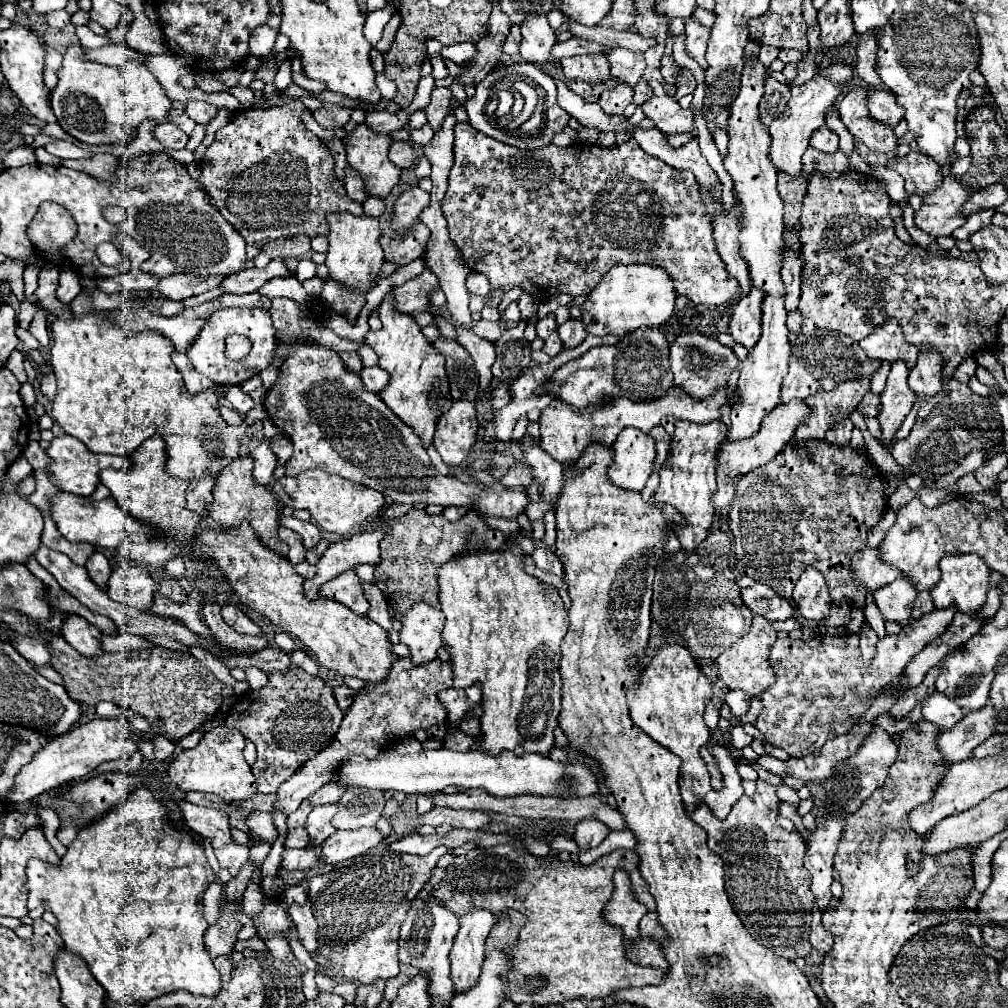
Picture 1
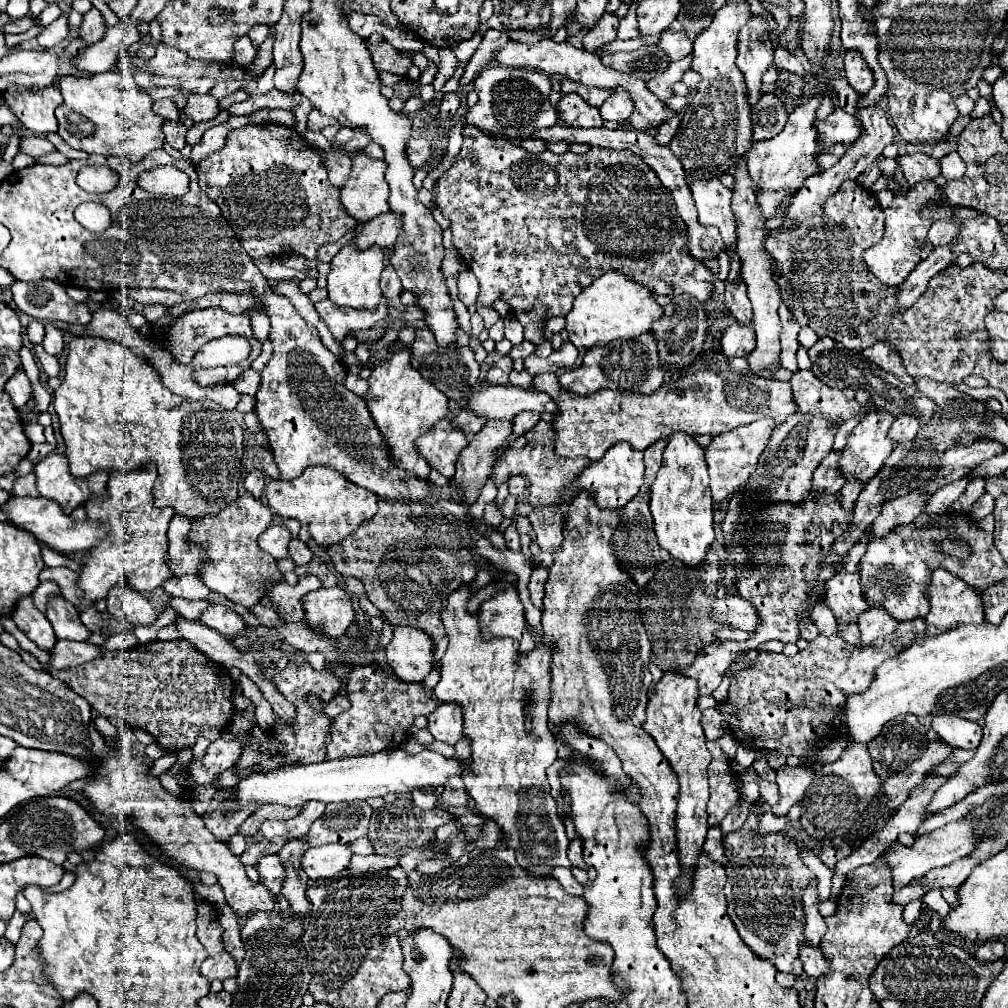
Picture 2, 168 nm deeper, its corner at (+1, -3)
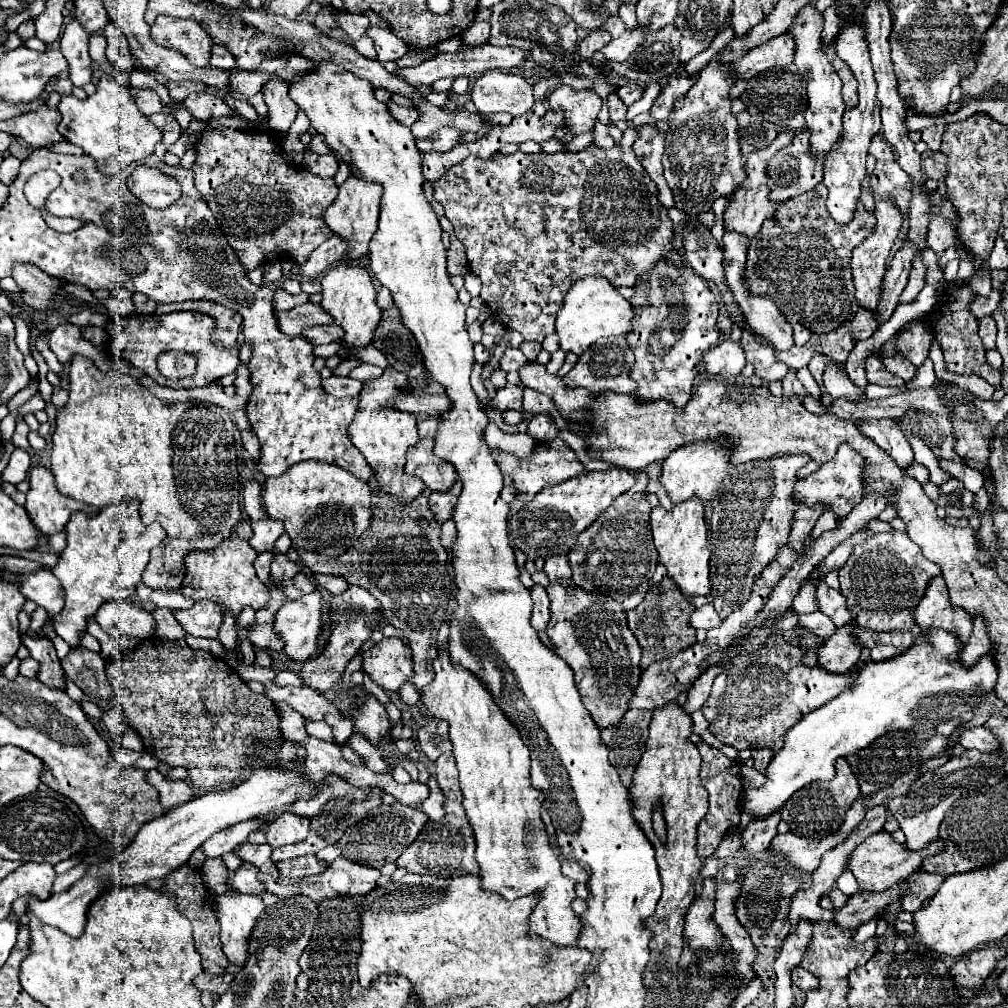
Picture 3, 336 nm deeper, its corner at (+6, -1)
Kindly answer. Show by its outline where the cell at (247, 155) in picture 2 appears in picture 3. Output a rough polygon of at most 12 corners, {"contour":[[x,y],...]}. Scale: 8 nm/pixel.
{"contour":[[218,127],[196,141],[198,191],[246,273],[302,265],[330,239],[334,179],[278,139]]}

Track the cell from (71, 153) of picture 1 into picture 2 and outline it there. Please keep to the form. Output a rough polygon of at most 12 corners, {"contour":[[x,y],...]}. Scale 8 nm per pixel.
{"contour":[[37,135],[23,137],[19,149],[31,157],[55,151],[53,143]]}

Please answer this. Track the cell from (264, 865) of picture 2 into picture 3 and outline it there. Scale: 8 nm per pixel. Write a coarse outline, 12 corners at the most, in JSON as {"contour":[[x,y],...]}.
{"contour":[[240,865],[228,887],[240,893],[262,895],[258,869]]}

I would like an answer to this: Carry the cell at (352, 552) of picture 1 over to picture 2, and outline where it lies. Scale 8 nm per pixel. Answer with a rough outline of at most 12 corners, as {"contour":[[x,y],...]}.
{"contour":[[315,575],[297,585],[281,579],[269,589],[277,613],[287,623],[305,619],[301,599],[321,589]]}

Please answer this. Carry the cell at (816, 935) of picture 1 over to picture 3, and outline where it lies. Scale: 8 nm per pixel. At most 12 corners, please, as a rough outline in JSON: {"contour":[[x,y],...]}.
{"contour":[[796,967],[792,983],[802,991],[818,987],[812,973]]}

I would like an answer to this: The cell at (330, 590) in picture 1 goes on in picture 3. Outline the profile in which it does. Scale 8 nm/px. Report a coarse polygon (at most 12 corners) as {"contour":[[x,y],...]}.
{"contour":[[322,593],[286,601],[274,633],[292,661],[314,655]]}

